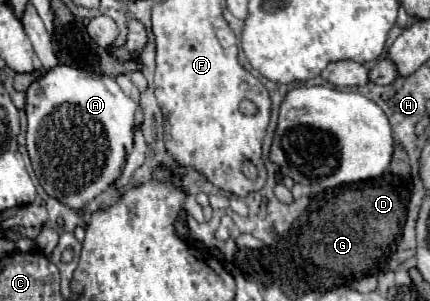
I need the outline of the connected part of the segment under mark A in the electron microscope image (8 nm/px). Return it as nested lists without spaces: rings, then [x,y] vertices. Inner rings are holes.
[[[60,64],[34,80],[26,92],[26,116],[30,122],[26,148],[42,188],[70,208],[82,208],[86,202],[104,192],[114,180],[118,180],[128,156],[126,142],[132,138],[136,106],[138,102],[122,92],[114,76],[92,74],[82,68]]]

